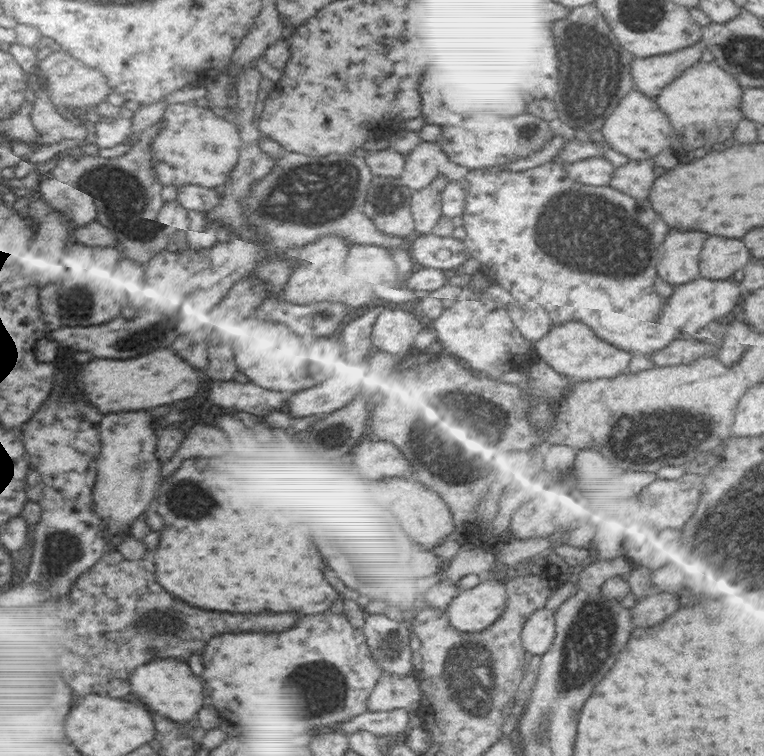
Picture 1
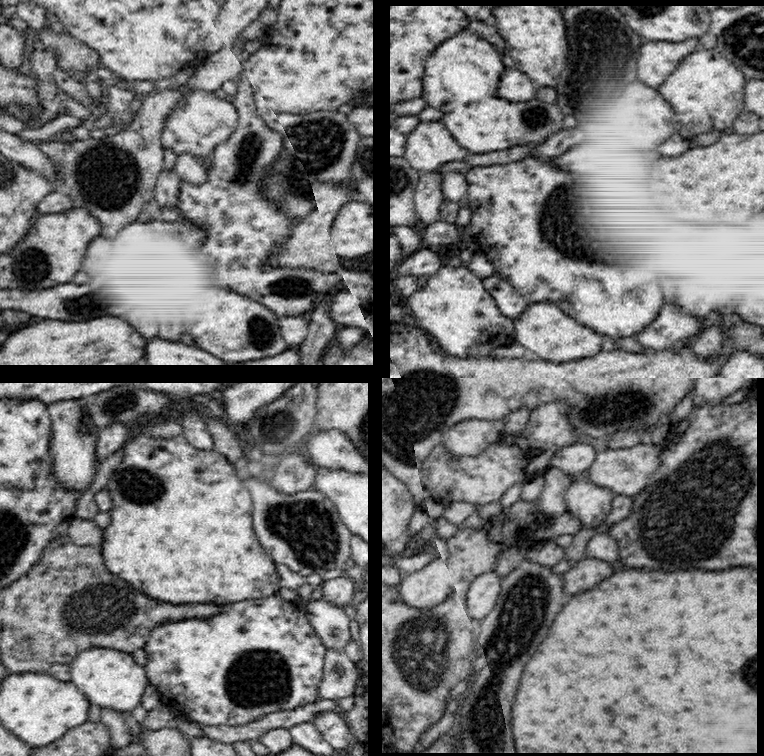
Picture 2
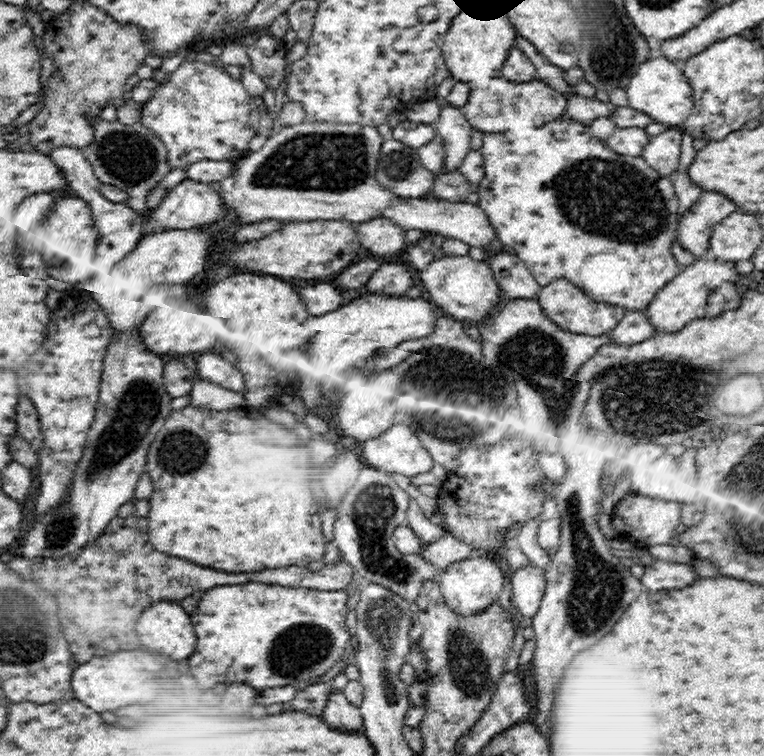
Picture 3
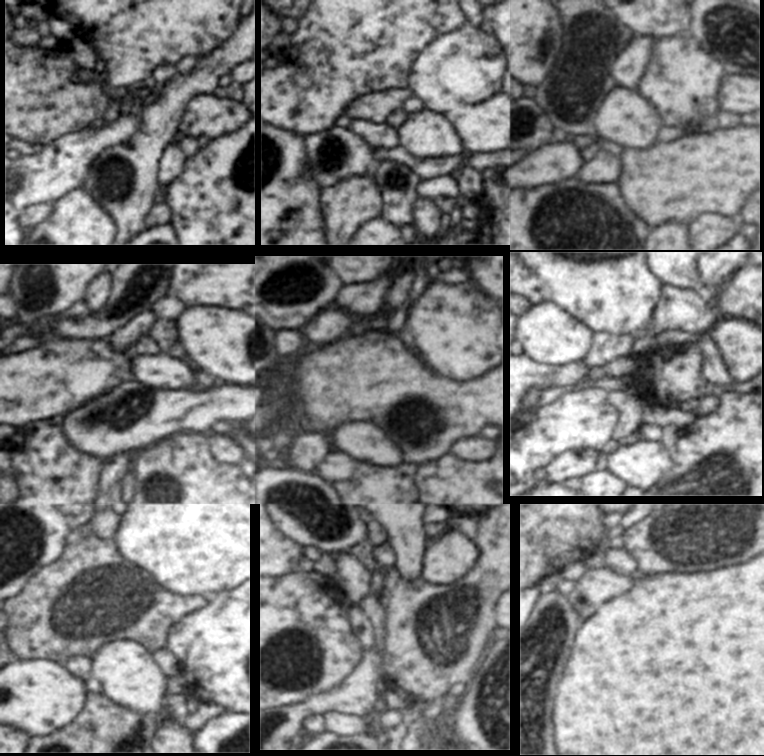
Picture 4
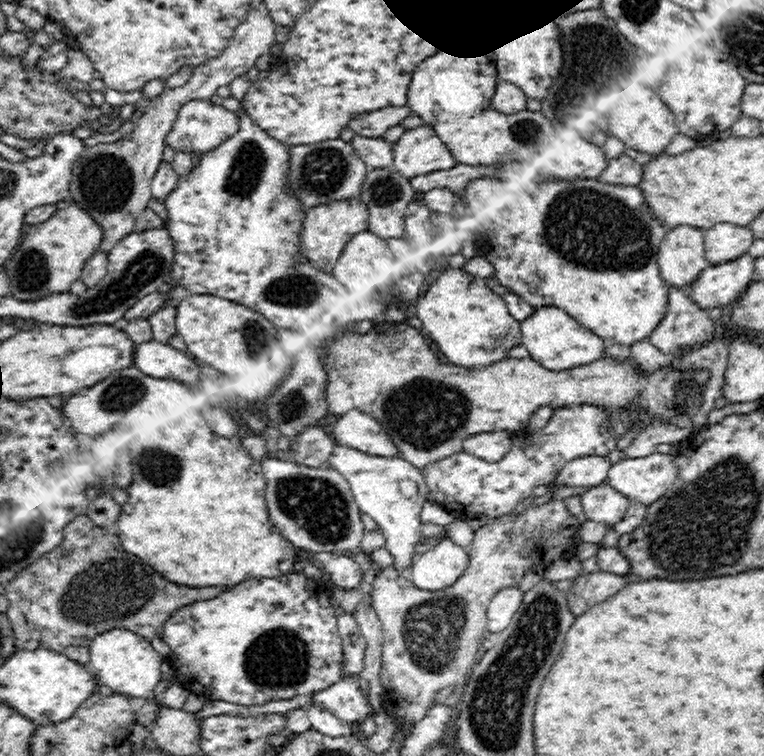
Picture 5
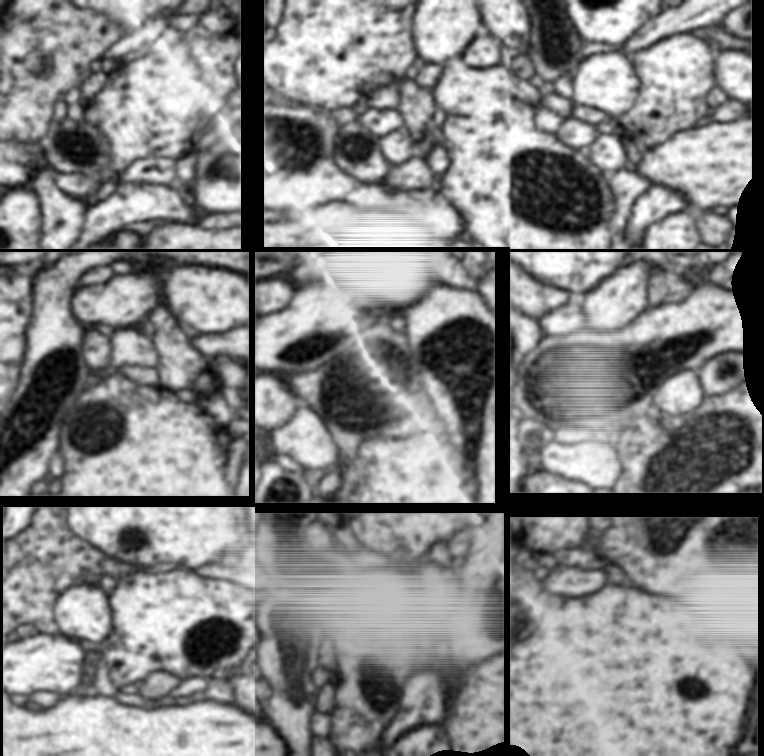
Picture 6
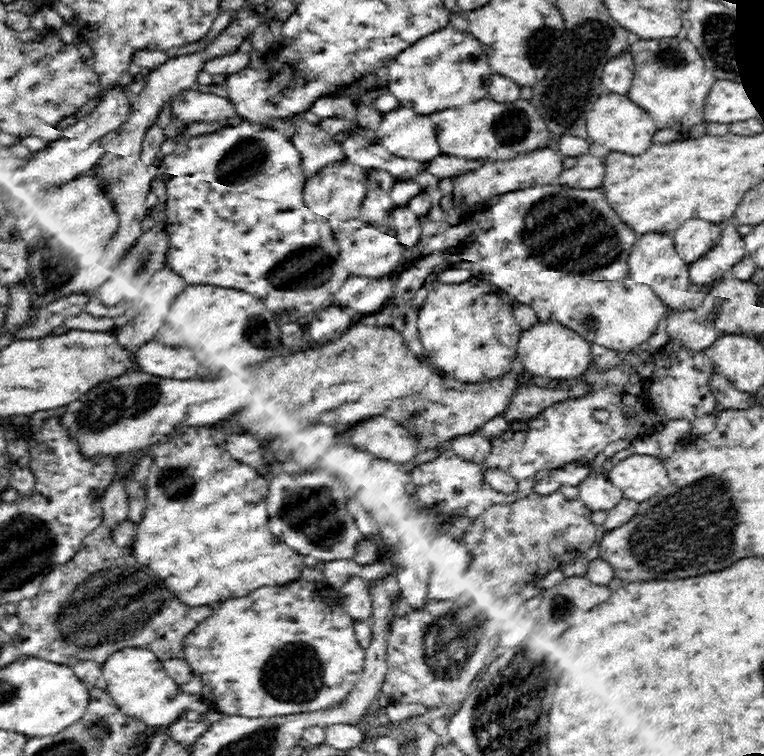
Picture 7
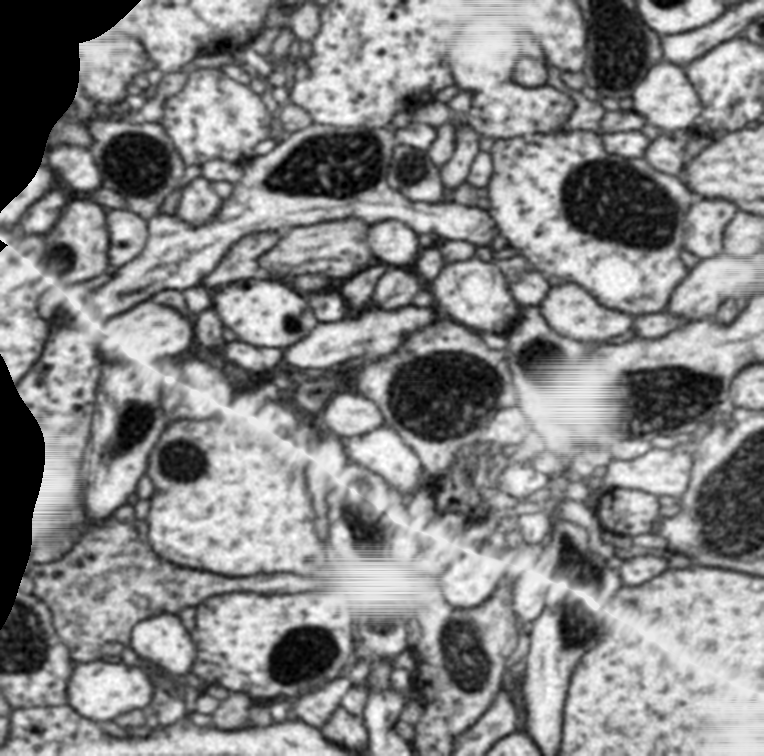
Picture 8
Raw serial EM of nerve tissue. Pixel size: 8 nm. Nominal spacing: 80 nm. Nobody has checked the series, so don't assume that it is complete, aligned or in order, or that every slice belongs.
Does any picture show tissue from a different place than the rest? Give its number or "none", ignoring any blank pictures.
none

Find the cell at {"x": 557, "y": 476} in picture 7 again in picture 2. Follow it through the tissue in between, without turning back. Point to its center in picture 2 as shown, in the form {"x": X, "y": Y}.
{"x": 576, "y": 460}

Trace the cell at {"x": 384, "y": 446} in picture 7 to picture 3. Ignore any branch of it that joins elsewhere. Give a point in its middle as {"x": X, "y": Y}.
{"x": 365, "y": 415}

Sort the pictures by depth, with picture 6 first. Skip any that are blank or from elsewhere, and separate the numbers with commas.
6, 3, 8, 1, 2, 5, 4, 7

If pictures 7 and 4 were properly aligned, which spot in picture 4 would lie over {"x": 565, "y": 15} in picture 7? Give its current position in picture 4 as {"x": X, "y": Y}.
{"x": 569, "y": 13}

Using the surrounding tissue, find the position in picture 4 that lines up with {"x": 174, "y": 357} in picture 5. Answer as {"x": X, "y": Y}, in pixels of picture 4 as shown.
{"x": 182, "y": 369}

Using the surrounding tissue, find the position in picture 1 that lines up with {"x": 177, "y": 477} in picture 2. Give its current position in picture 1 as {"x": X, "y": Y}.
{"x": 230, "y": 492}

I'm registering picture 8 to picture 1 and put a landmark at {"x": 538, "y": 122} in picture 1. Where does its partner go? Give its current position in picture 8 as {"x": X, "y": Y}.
{"x": 565, "y": 95}

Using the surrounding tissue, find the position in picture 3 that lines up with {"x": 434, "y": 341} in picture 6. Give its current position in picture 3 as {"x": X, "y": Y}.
{"x": 503, "y": 349}

